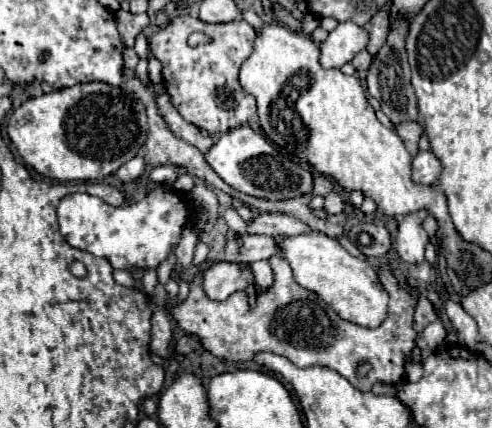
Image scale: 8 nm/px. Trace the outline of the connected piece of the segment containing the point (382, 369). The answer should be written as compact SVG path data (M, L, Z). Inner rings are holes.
M273 256L271 268L275 274L275 282L269 290L257 294L255 308L249 306L245 292L235 292L223 302L209 300L201 288L201 274L191 282L191 292L183 304L173 306L173 318L179 328L199 336L203 346L225 360L245 362L251 360L255 352L273 352L289 358L293 364L307 366L329 366L345 376L353 386L367 392L375 382L395 384L405 374L405 362L409 362L409 354L415 348L415 330L413 330L413 312L417 306L415 296L405 284L399 284L397 278L379 268L379 278L385 288L391 288L389 300L389 316L377 328L361 328L353 322L339 318L327 302L323 302L311 290L299 286L291 274L289 262L283 256ZM361 362L371 364L371 370L365 376L357 376L357 366Z

